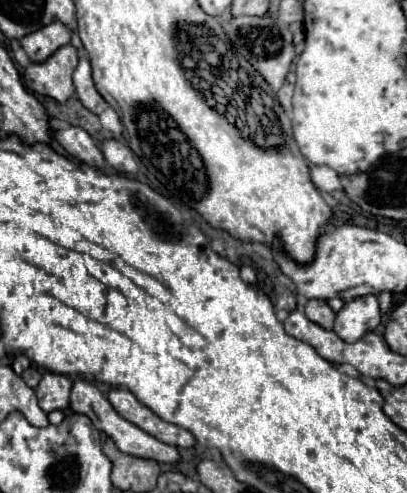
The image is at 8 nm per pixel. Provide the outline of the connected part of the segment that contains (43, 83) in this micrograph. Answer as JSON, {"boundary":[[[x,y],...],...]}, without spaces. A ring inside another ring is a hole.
{"boundary":[[[63,45],[57,53],[53,53],[47,61],[43,63],[31,63],[25,69],[25,85],[45,97],[53,97],[59,103],[65,103],[73,93],[73,71],[77,67],[77,51],[75,47]]]}

